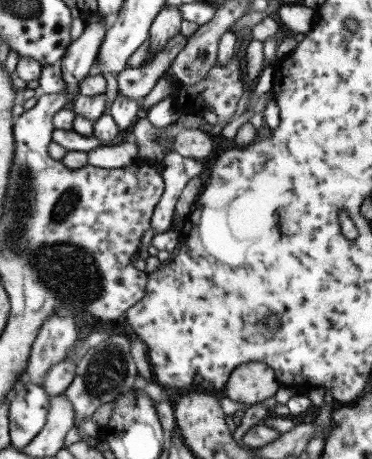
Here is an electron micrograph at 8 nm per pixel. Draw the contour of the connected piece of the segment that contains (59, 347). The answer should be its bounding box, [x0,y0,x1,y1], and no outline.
[27,315,77,388]

